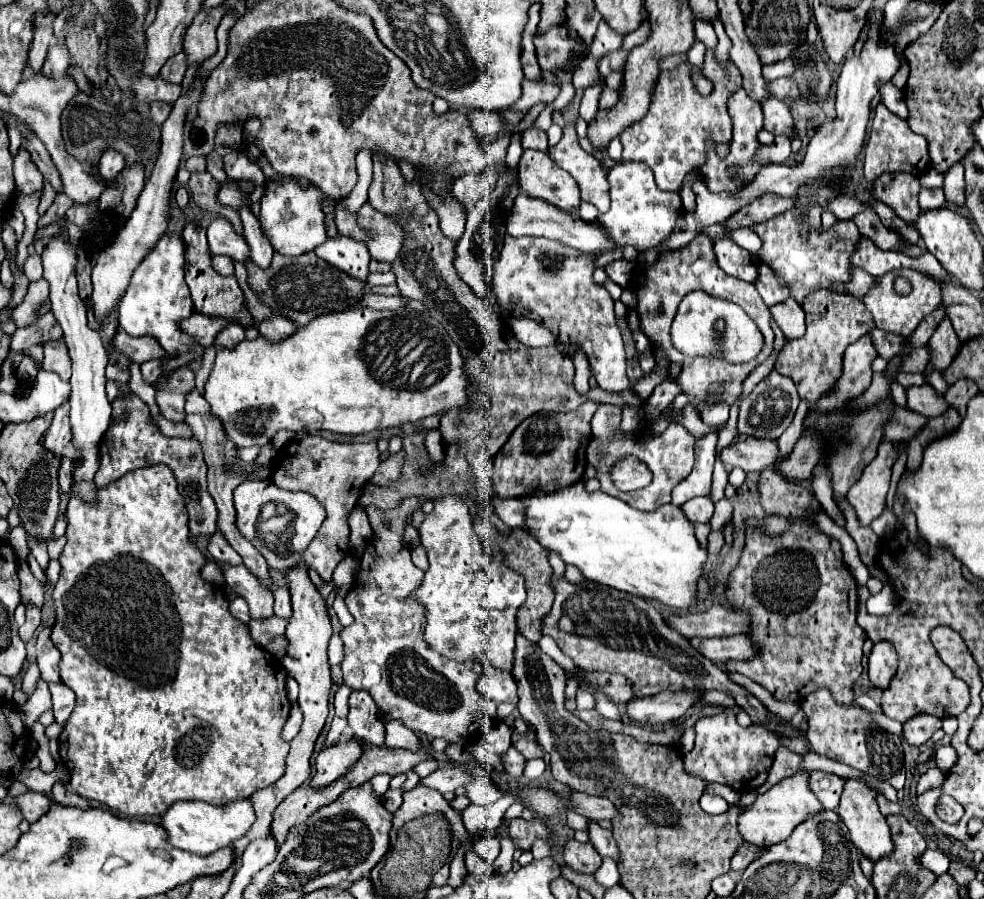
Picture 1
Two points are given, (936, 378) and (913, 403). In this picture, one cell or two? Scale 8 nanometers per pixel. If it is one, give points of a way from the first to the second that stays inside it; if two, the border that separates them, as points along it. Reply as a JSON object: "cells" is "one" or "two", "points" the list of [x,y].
{"cells":"two","points":[[925,382],[928,382],[930,385],[932,385],[932,387],[936,389],[938,393],[943,394]]}

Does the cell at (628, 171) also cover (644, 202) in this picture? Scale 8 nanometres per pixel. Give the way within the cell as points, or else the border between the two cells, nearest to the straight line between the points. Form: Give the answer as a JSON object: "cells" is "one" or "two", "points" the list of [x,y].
{"cells":"one","points":[[636,173]]}

